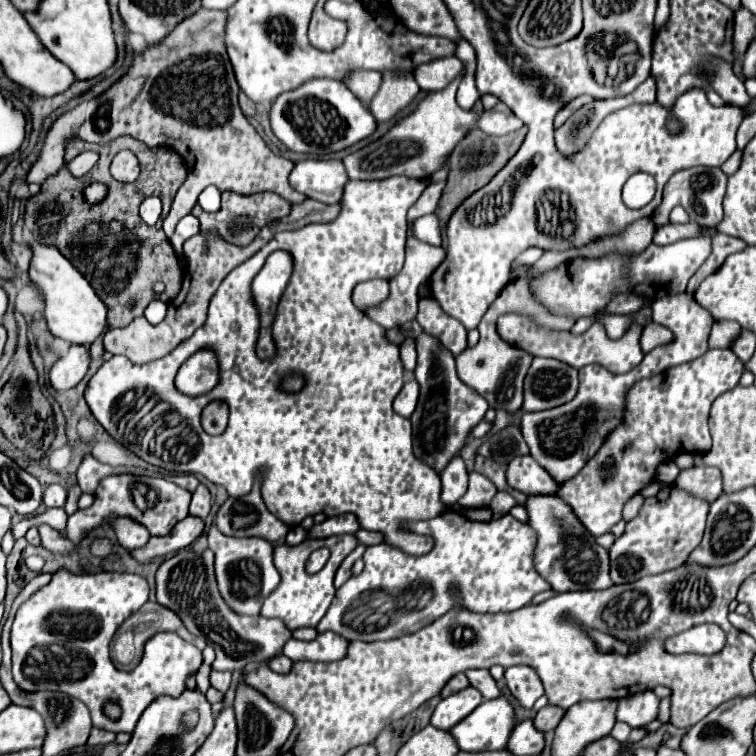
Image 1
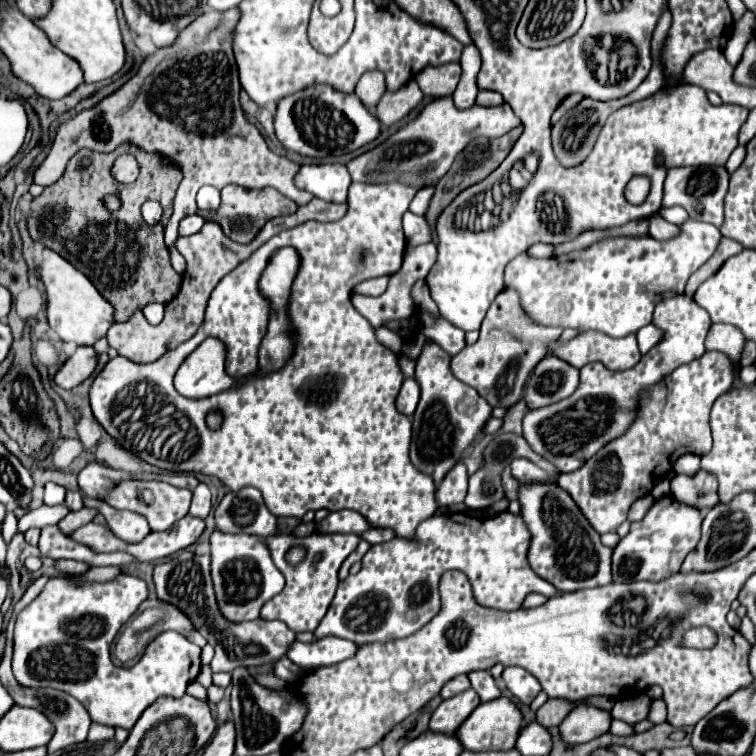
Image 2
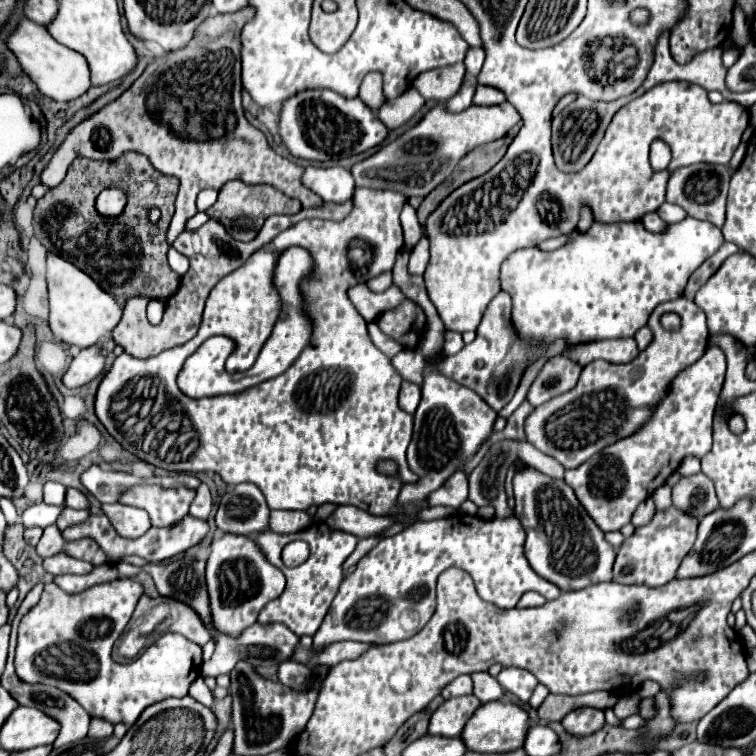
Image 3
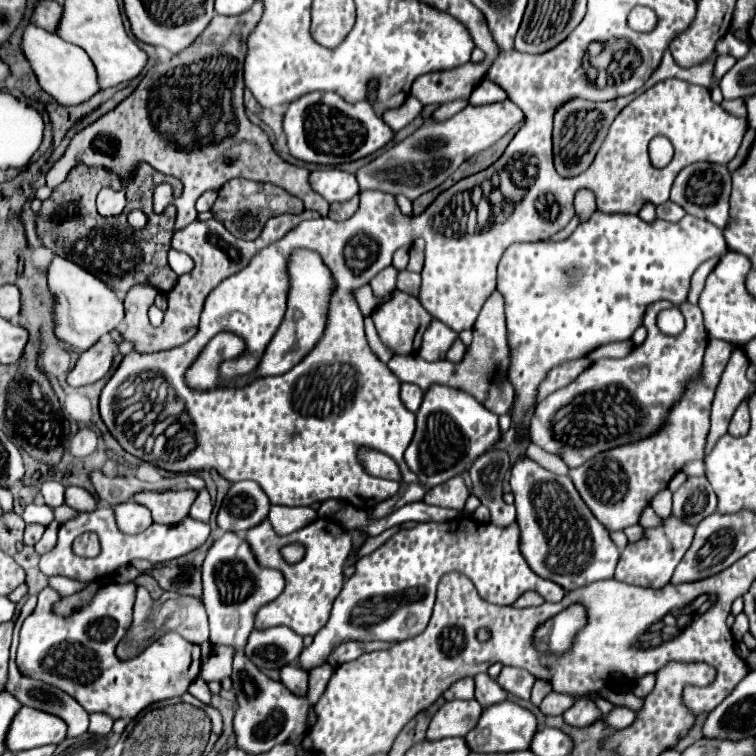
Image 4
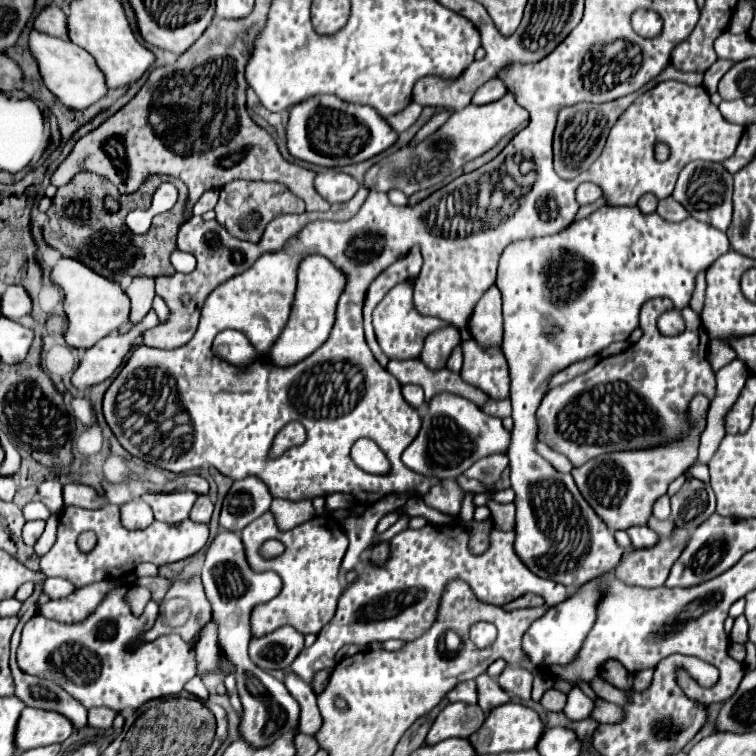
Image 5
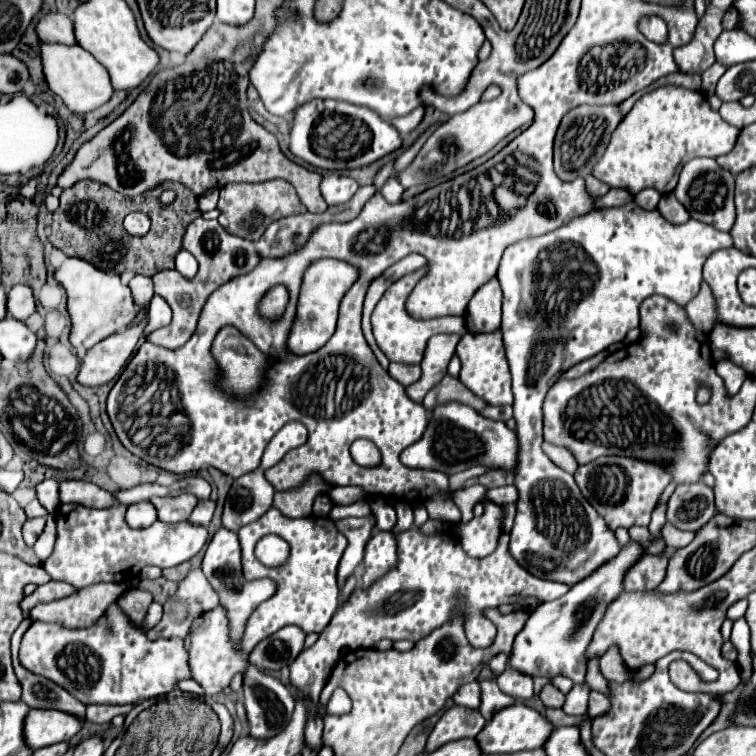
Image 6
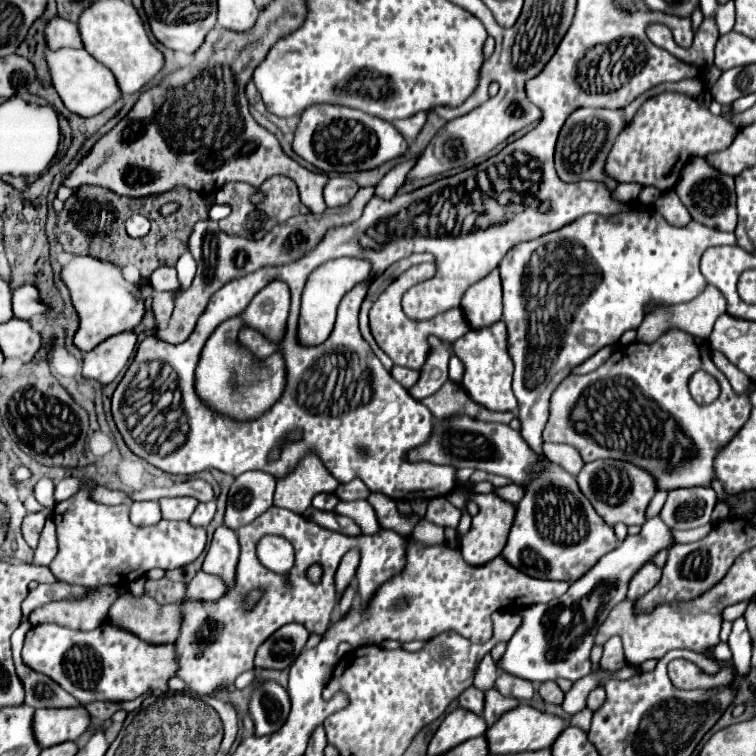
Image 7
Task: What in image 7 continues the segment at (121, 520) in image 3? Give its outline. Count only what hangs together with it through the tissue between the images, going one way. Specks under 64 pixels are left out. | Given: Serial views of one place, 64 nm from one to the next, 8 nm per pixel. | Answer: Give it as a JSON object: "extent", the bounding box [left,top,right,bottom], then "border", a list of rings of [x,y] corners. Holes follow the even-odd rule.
{"extent":[130,502,162,526],"border":[[[134,502],[130,506],[130,520],[136,526],[152,526],[162,520],[158,502]]]}

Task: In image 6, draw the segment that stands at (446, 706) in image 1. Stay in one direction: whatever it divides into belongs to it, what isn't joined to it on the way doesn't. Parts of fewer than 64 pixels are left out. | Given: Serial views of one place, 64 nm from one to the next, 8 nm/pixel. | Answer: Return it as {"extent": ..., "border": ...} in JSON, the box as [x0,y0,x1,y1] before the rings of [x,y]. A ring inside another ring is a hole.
{"extent":[426,706,486,752],"border":[[[452,706],[450,710],[442,714],[432,734],[428,736],[426,752],[434,752],[440,746],[454,742],[454,740],[476,738],[484,726],[486,726],[486,720],[482,718],[478,710],[470,710],[464,706]]]}

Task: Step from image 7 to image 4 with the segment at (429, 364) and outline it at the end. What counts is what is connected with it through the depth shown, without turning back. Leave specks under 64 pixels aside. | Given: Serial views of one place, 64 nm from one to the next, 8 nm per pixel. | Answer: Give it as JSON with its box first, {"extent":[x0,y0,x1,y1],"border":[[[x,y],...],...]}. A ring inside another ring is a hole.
{"extent":[400,320,458,412],"border":[[[434,320],[430,326],[432,328],[426,330],[424,340],[422,340],[422,348],[418,354],[428,362],[446,360],[446,352],[450,350],[450,346],[458,338],[458,334],[452,328],[448,328],[446,324],[442,324],[440,320]],[[402,384],[402,392],[400,392],[400,398],[404,402],[404,406],[412,412],[418,412],[420,404],[422,404],[422,398],[424,398],[424,392],[420,388],[416,388],[414,384]]]}

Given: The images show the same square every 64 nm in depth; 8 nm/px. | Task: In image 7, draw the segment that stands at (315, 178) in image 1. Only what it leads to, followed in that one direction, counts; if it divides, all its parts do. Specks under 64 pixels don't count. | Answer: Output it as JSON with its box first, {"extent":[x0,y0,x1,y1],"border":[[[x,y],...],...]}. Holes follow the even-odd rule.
{"extent":[324,176,358,208],"border":[[[336,176],[336,178],[330,178],[330,182],[326,184],[324,188],[324,200],[330,208],[334,206],[344,206],[348,204],[358,192],[358,184],[350,178],[342,178],[342,176]]]}

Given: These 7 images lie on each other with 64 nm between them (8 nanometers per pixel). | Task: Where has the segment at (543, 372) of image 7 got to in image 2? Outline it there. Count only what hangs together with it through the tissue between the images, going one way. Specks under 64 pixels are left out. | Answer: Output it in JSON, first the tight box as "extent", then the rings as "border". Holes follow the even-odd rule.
{"extent":[504,220,722,592],"border":[[[686,220],[680,226],[676,238],[662,242],[654,240],[652,236],[610,236],[586,248],[558,254],[552,258],[532,258],[528,252],[522,252],[508,262],[504,270],[504,286],[518,292],[522,310],[532,322],[540,326],[556,326],[564,330],[574,328],[578,330],[578,334],[596,330],[612,338],[624,338],[636,334],[642,326],[650,324],[658,300],[684,292],[690,274],[696,272],[716,252],[720,240],[722,234],[716,226],[708,222]],[[556,482],[520,484],[518,488],[520,516],[524,518],[528,532],[532,534],[528,548],[528,562],[536,574],[554,584],[560,592],[572,592],[580,588],[594,588],[612,582],[612,548],[600,542],[600,534],[584,520],[580,508],[564,488]]]}

